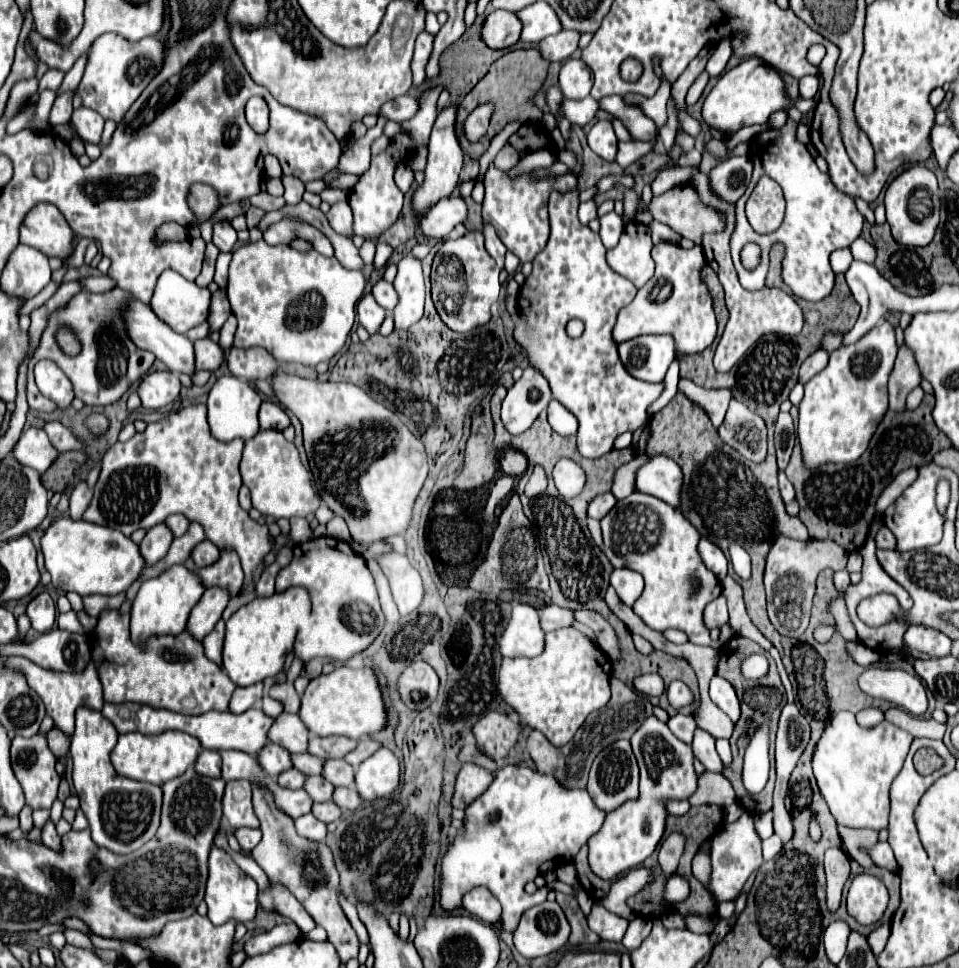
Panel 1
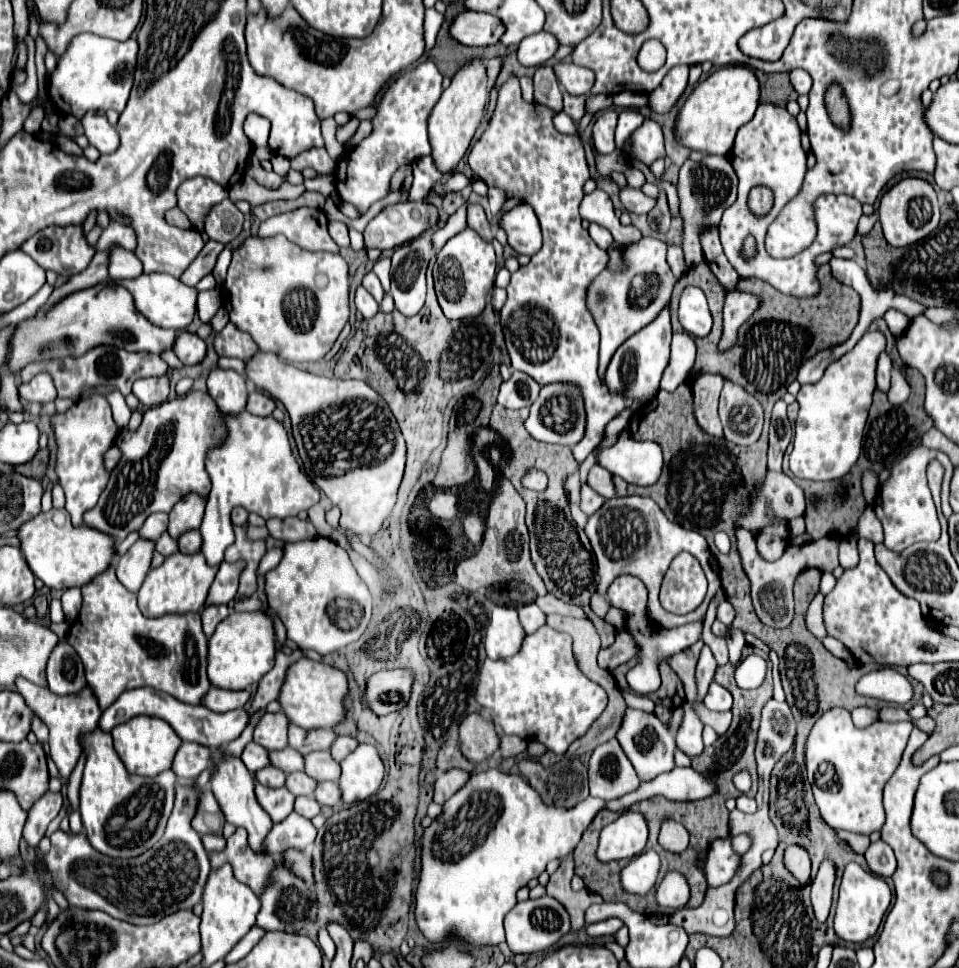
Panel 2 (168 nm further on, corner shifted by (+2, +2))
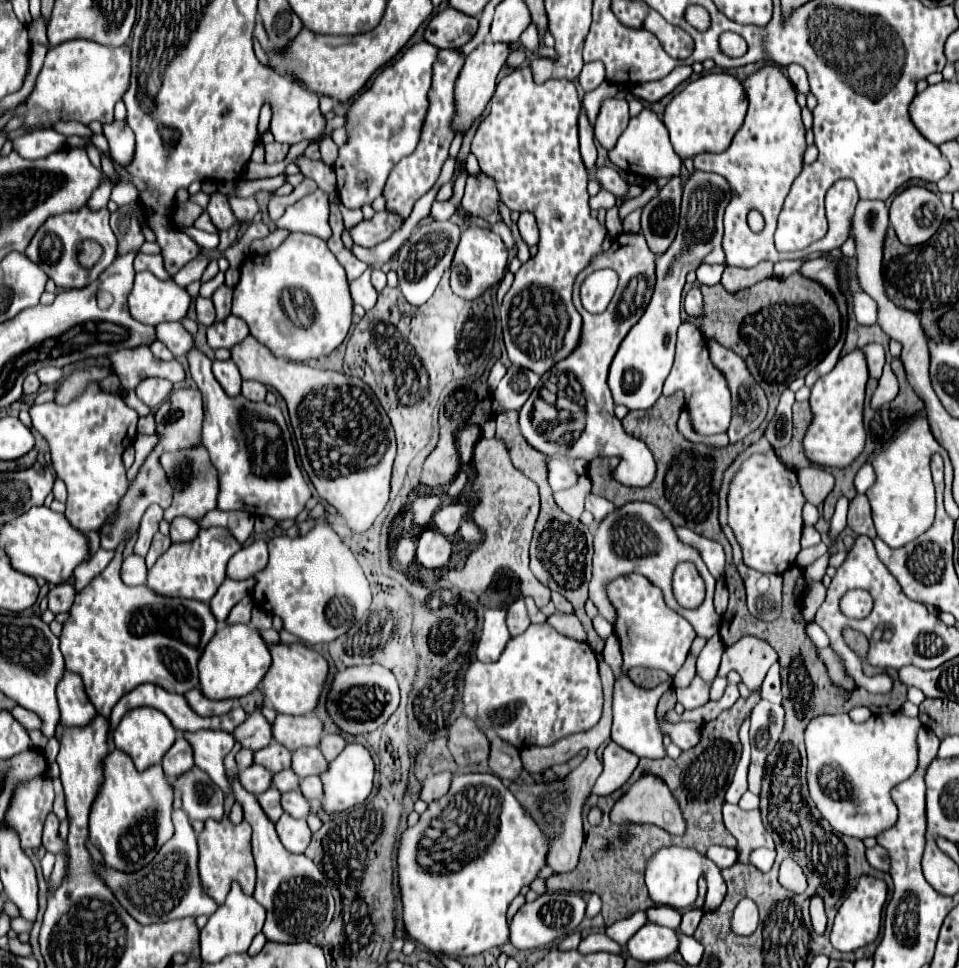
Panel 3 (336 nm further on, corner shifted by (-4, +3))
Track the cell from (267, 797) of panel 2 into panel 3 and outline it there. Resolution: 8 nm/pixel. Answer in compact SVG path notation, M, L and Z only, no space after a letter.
M269 787L265 793L257 795L257 801L263 809L263 813L269 817L269 821L277 823L277 819L283 815L283 809L281 809L281 793L273 787Z

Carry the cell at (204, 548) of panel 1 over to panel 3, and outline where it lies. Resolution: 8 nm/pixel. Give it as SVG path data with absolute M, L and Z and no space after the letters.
M177 517L171 521L171 541L181 543L181 541L193 541L199 533L199 525L195 521L189 521L187 517Z

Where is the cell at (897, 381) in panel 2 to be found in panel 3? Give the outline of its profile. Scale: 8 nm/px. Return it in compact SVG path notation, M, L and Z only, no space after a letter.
M885 367L883 369L883 377L879 377L879 383L877 383L877 389L873 391L873 397L871 397L871 407L881 407L889 401L893 401L899 393L899 383L897 383L897 377L895 373L891 371L891 367Z

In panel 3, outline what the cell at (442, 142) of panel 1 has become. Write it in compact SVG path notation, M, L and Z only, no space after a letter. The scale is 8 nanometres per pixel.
M483 43L471 55L467 55L467 61L459 73L457 89L455 89L455 101L457 101L457 115L453 119L455 133L467 131L471 127L471 123L485 111L487 103L493 97L493 91L497 85L497 75L509 53L511 53L511 43L493 43L493 45Z

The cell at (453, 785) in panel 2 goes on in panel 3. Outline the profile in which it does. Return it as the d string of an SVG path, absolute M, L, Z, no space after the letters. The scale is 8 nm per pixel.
M449 771L437 773L437 775L433 775L433 777L427 777L427 779L423 781L419 799L425 801L425 803L429 803L429 801L433 801L433 799L437 799L437 797L443 797L443 795L447 793L449 785L451 785L451 777L453 777L453 773L449 773Z

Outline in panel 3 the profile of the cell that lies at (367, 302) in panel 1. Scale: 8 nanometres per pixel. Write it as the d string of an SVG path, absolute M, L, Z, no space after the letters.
M369 267L361 277L357 277L355 281L349 283L353 303L361 305L361 307L367 309L367 311L369 311L369 309L375 305L375 301L377 301L377 291L375 291L375 287L371 285L369 275L371 275L371 267Z

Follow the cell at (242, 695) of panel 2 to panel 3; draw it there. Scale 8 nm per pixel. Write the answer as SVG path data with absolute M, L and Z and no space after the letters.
M191 689L185 699L189 701L189 707L201 715L201 717L209 717L209 715L223 715L223 713L229 713L229 709L233 707L235 701L211 701L207 697L201 695L199 689Z

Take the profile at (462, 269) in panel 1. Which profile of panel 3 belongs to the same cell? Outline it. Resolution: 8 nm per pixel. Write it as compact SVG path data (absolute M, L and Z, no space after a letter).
M467 227L461 233L459 247L451 265L451 289L463 299L477 299L485 289L497 285L507 269L507 247L497 233L481 227Z

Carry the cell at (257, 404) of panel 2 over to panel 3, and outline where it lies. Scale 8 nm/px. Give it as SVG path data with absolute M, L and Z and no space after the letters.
M243 381L241 385L241 395L247 397L249 401L265 401L265 385L259 381Z

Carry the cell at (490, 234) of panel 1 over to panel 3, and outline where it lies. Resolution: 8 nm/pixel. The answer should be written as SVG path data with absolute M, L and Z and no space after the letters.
M483 171L479 175L467 177L463 207L469 213L483 217L491 225L495 225L499 221L499 201L501 195L497 191L497 183L493 181L493 177L485 175Z

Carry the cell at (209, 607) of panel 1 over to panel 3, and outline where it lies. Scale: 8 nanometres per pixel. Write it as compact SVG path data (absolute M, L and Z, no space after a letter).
M255 539L251 545L245 545L237 551L227 565L227 575L241 581L253 577L257 571L265 569L267 565L267 541Z

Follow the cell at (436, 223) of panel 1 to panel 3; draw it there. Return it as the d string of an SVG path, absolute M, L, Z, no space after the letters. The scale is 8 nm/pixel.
M375 213L371 221L361 221L359 225L353 225L349 229L349 235L353 239L353 243L361 245L361 247L375 247L381 241L389 239L389 235L393 231L397 231L401 227L403 219L397 217L395 213Z

